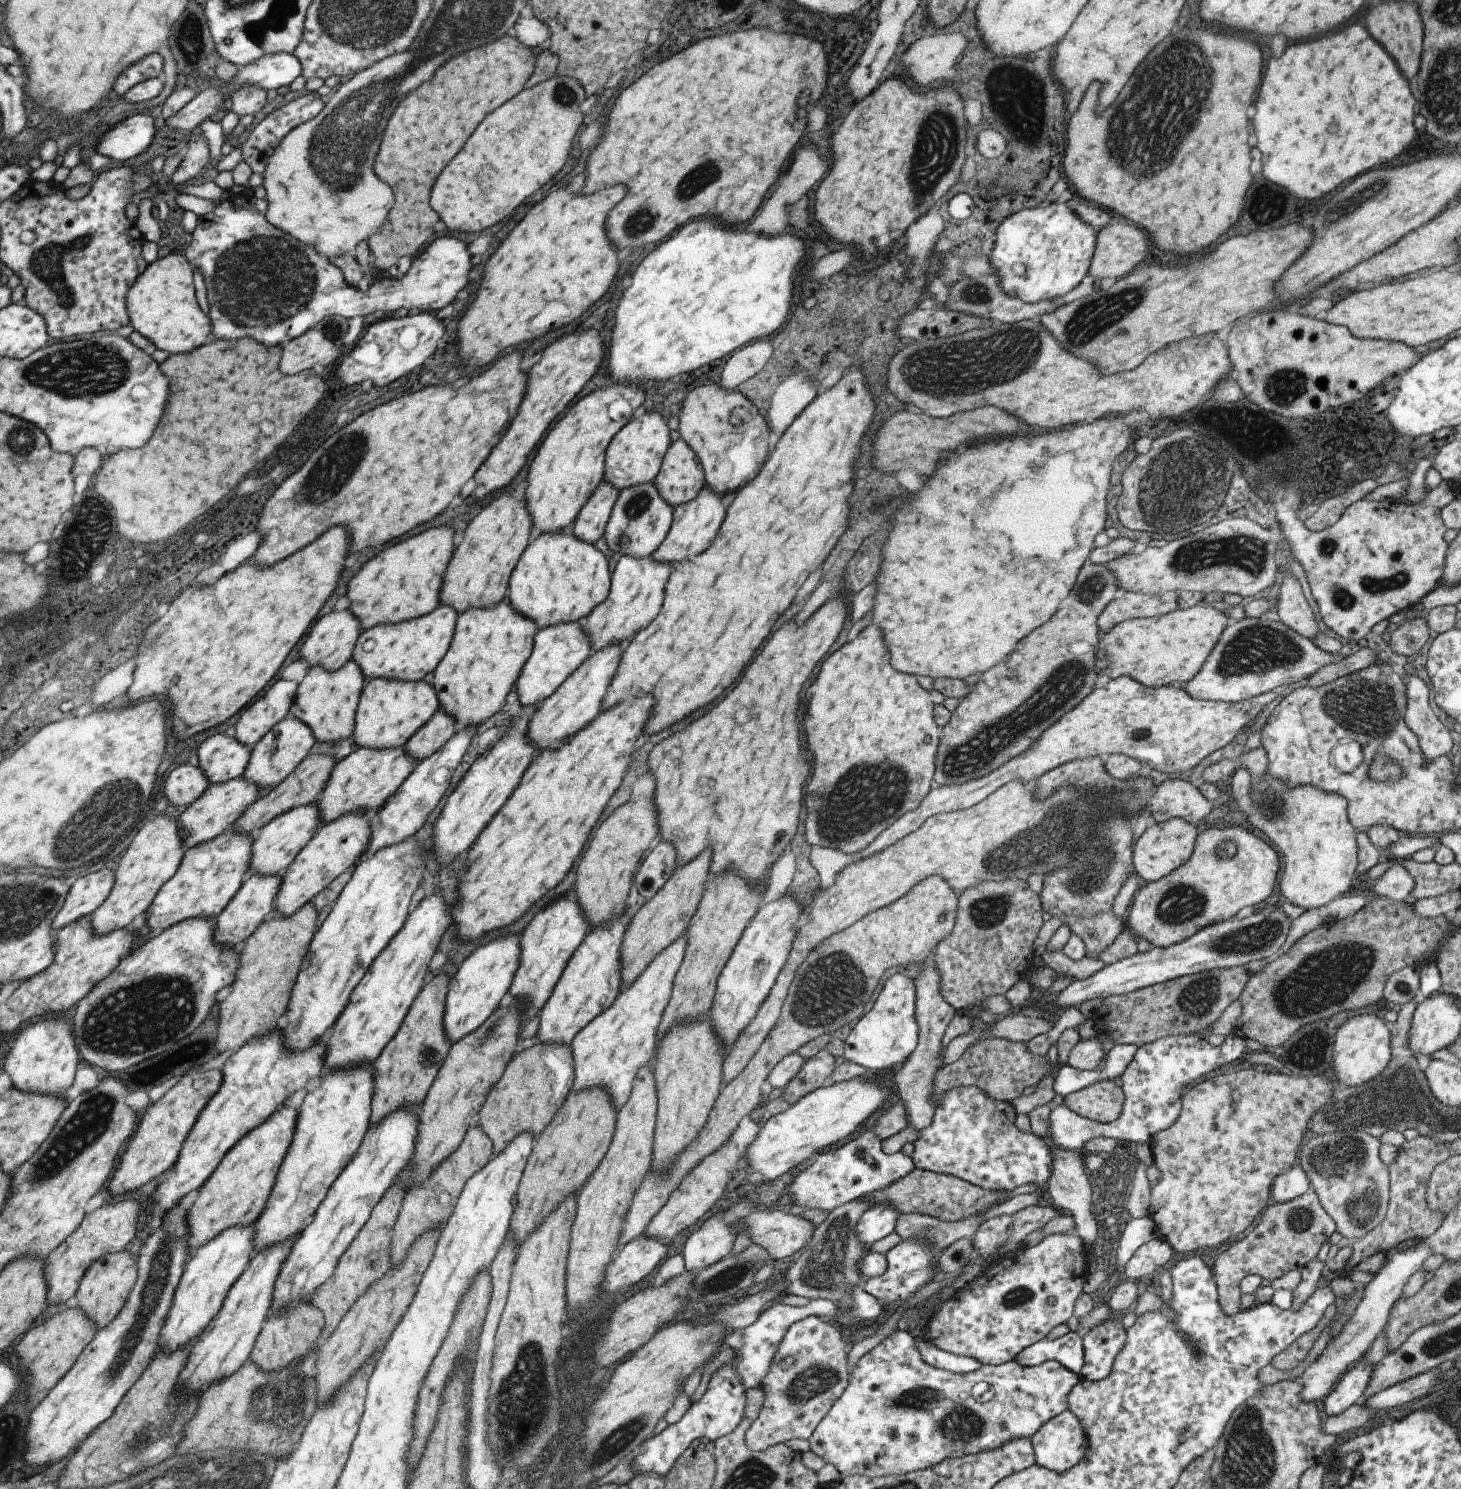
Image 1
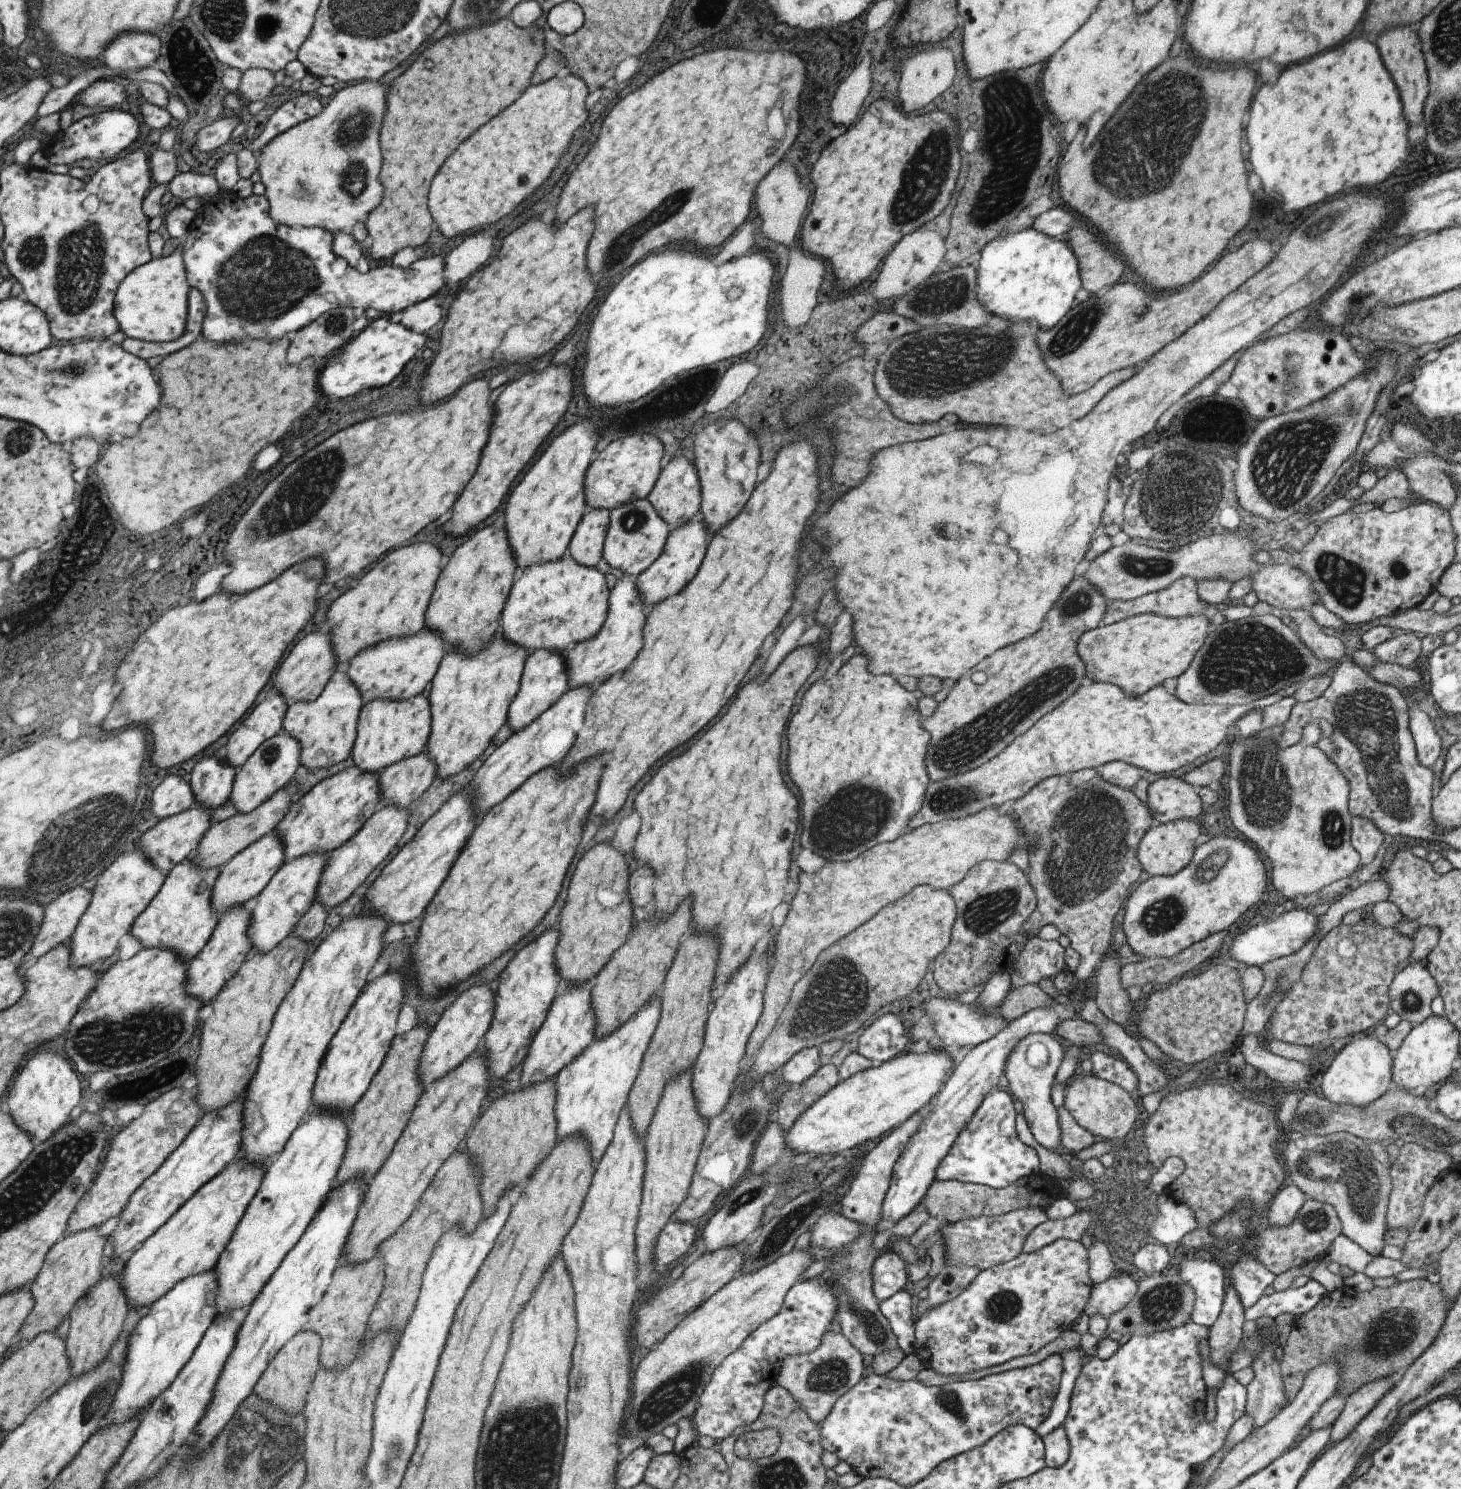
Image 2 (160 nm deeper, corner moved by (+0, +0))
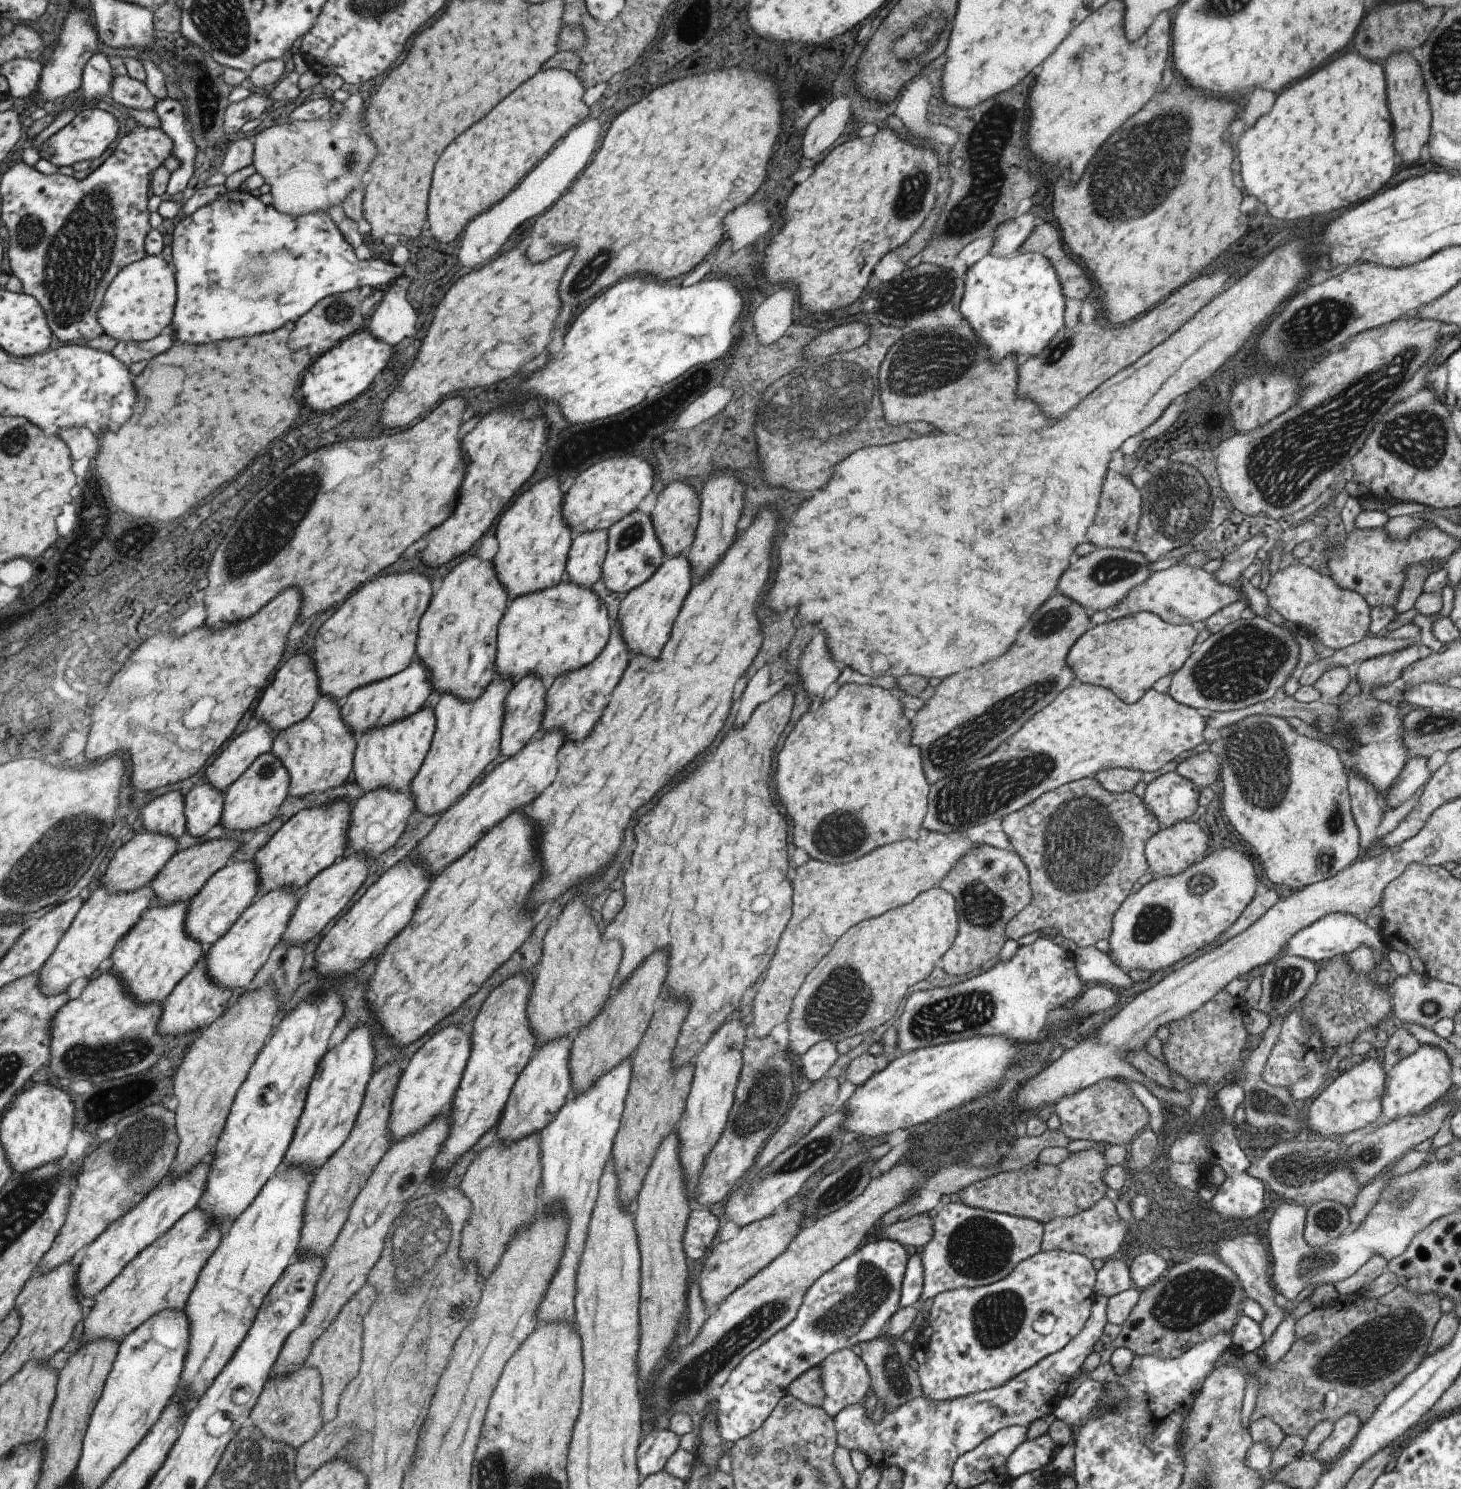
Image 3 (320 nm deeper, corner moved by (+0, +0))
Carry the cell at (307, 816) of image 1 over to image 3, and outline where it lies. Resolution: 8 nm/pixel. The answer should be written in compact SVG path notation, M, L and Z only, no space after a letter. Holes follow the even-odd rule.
M257 858L238 860L219 870L205 884L199 895L193 898L192 912L189 917L189 934L204 946L213 945L225 937L229 930L240 921L245 910L249 910L260 896L261 874L257 872Z

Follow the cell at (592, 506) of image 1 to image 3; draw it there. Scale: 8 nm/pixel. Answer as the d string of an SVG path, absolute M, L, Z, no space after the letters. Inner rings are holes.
M587 530L572 539L565 562L564 579L575 586L591 588L600 577L606 554L608 532Z

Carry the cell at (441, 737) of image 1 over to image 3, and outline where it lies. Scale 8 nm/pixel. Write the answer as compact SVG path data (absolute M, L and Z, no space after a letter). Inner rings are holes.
M377 788L363 793L352 806L352 826L348 830L346 854L349 851L363 854L367 862L373 863L379 854L383 854L397 842L414 808L415 800L407 788L399 789L399 792L391 792L391 788Z

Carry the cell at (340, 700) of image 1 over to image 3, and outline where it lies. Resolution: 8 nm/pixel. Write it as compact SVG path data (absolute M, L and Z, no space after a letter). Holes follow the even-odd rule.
M320 696L308 718L297 722L292 729L276 733L272 749L281 762L285 762L292 775L292 788L289 796L303 798L309 794L325 792L329 788L342 786L352 773L352 758L355 756L356 735L344 722L340 705L329 696Z

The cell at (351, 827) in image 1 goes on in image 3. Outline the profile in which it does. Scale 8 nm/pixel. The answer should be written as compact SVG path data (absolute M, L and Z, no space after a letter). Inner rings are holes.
M293 886L277 888L268 894L256 898L253 906L245 910L240 921L225 934L218 942L211 945L207 952L209 960L209 974L213 974L213 980L221 988L247 989L253 980L260 974L272 957L273 950L285 938L285 930L289 928L289 922L293 922L297 908L301 904L301 891Z

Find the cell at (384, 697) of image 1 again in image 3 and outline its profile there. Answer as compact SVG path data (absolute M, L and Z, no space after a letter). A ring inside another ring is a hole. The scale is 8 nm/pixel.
M429 708L389 722L387 726L373 726L356 738L355 756L352 758L354 782L362 793L377 788L391 788L391 792L406 789L417 774L430 746L435 720Z

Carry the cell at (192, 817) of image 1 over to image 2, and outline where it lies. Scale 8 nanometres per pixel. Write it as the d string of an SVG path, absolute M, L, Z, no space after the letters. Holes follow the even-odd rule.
M197 805L179 815L160 820L155 827L142 835L137 848L147 852L148 858L168 876L178 865L191 859L197 852L204 835L213 826L210 822L212 812L208 807Z

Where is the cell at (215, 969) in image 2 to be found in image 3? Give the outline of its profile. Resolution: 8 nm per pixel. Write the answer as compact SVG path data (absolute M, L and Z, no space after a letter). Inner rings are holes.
M211 945L204 946L204 954L197 966L181 980L176 990L165 1000L164 1017L161 1018L161 1026L157 1028L163 1036L179 1037L181 1034L191 1034L195 1030L200 1031L205 1026L211 1026L217 1018L221 1018L228 1010L227 1004L231 1000L231 988L221 988L215 980L213 974L209 974L209 960L207 952L211 950Z

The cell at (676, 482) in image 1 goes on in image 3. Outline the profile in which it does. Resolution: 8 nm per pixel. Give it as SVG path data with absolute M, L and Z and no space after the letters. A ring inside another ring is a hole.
M673 480L657 494L650 518L657 540L661 544L664 558L673 558L677 554L685 556L689 551L697 527L699 508L700 498L697 492L685 482Z

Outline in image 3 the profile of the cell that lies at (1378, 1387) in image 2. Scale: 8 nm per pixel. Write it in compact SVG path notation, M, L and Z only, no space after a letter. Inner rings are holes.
M1345 1412L1343 1416L1335 1420L1331 1434L1321 1442L1317 1452L1313 1452L1310 1458L1324 1465L1331 1462L1337 1454L1345 1450L1345 1446L1349 1446L1349 1442L1357 1434L1359 1426L1360 1421L1357 1414L1355 1412Z

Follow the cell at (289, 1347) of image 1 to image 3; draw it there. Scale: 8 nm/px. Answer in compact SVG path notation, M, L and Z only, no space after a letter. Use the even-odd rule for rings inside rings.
M299 1366L291 1374L281 1374L279 1378L269 1378L260 1402L257 1402L251 1414L251 1423L261 1430L266 1438L289 1444L291 1448L301 1449L324 1428L323 1416L320 1414L320 1398L323 1396L323 1384L320 1372L313 1366Z

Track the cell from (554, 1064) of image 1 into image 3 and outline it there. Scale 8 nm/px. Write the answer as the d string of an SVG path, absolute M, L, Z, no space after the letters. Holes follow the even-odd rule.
M533 1132L529 1136L525 1134L525 1138L519 1138L517 1142L501 1142L499 1138L495 1138L487 1147L480 1149L465 1169L458 1189L461 1190L461 1194L465 1194L465 1199L471 1202L471 1212L461 1230L459 1256L463 1262L473 1262L472 1271L478 1281L482 1281L482 1278L487 1278L491 1270L497 1266L511 1234L519 1226L533 1222L533 1214L539 1209L539 1197L536 1197L534 1191L540 1182L541 1174L540 1132Z

